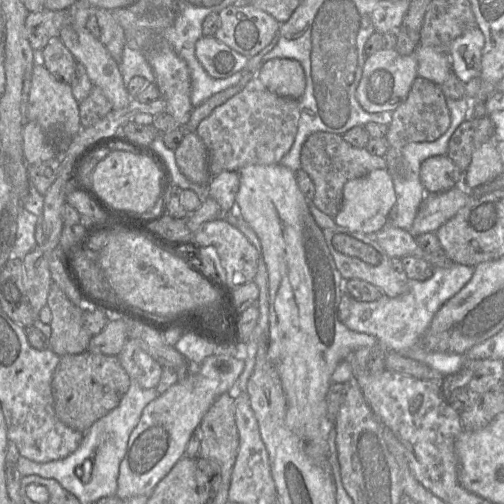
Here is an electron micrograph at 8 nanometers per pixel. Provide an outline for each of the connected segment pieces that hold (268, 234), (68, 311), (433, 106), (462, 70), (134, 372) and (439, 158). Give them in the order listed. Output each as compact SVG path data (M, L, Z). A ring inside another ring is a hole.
M281 163L272 165L248 165L238 170L239 173L239 190L236 195L235 203L238 206L238 211L243 219L257 234L261 246L265 264L269 273L269 332L268 332L268 358L278 371L281 384L287 399L286 424L297 434L303 442L303 451L311 457L315 462L324 462L329 459L328 434L334 427L332 422L326 418L327 403L326 395L332 384L331 376L337 365L346 360L346 358L354 353L360 347L374 348L378 345L378 340L373 335L360 333L350 330L339 317L339 304L343 296L344 278L336 267L334 258L327 245L323 229L316 223L309 204L310 202L301 192L295 172L283 166Z
M54 282L50 285L47 305L51 311L49 348L60 357L86 351L93 336L83 326L84 307L72 303Z
M417 76L406 100L391 113L391 123L385 136L388 150L383 156L389 173L391 175L405 175L405 162L402 156L404 146L413 142L435 141L447 131L450 123L450 111L440 86L428 79Z
M476 25L466 30L449 46L452 72L466 84L481 73L481 57L485 38Z
M128 338L118 359L131 380L145 389L156 388L163 367L140 346L140 340Z
M446 154L431 156L420 167L420 180L429 193L444 192L461 185L463 175Z

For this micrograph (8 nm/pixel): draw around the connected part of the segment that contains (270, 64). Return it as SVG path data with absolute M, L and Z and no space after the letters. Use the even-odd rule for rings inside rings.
M276 58L266 61L256 77L271 92L299 100L306 88L306 77L301 64L293 59Z

